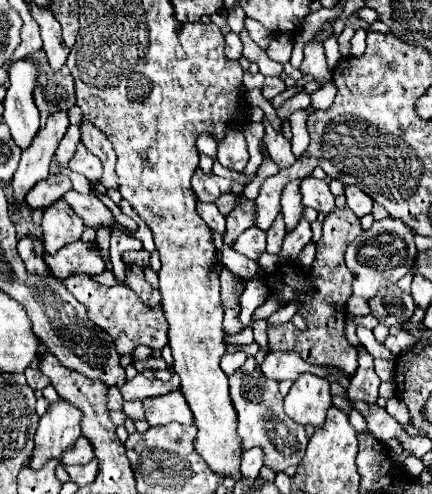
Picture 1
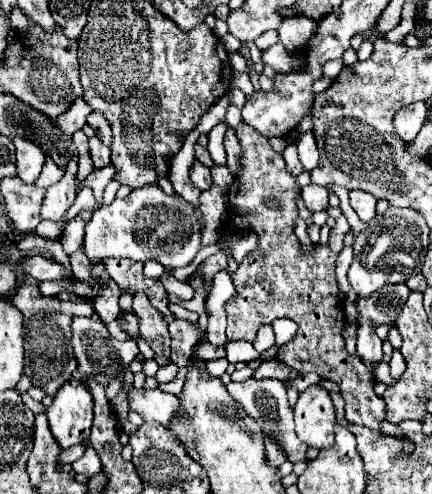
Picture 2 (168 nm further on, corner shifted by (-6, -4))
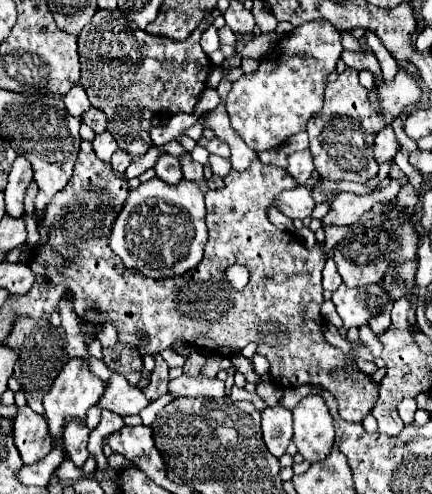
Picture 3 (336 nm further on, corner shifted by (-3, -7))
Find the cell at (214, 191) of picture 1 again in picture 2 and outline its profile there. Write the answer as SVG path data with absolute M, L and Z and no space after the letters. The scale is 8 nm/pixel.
M198 160L194 162L194 166L190 168L190 178L194 182L194 186L198 186L200 190L208 190L212 186L212 176L210 176L210 168L206 168L204 164L200 164Z

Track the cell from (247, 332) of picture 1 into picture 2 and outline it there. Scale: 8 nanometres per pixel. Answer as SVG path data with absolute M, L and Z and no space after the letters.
M204 342L192 353L192 356L198 356L198 358L202 358L202 360L213 360L218 358L226 357L226 349L222 346L214 346L209 342Z

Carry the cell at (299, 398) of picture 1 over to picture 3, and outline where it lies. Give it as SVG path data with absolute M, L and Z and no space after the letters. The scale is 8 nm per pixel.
M309 395L301 399L299 405L293 409L293 421L293 441L297 445L297 451L309 463L323 461L333 447L335 429L333 417L321 395Z

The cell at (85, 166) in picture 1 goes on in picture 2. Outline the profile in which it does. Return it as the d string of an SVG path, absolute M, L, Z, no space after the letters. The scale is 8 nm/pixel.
M96 136L90 138L90 158L94 168L106 168L110 164L110 148L104 146Z

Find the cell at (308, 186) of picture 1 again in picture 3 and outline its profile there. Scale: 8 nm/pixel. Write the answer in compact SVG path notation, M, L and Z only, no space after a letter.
M295 187L295 189L283 191L277 197L275 207L289 219L305 219L305 217L311 217L315 209L315 201L307 187Z

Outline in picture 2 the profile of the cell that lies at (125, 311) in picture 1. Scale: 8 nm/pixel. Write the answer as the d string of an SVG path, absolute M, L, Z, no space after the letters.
M128 310L128 312L120 314L118 324L120 324L120 328L122 328L126 334L130 334L132 338L140 338L140 318L136 316L134 310Z

